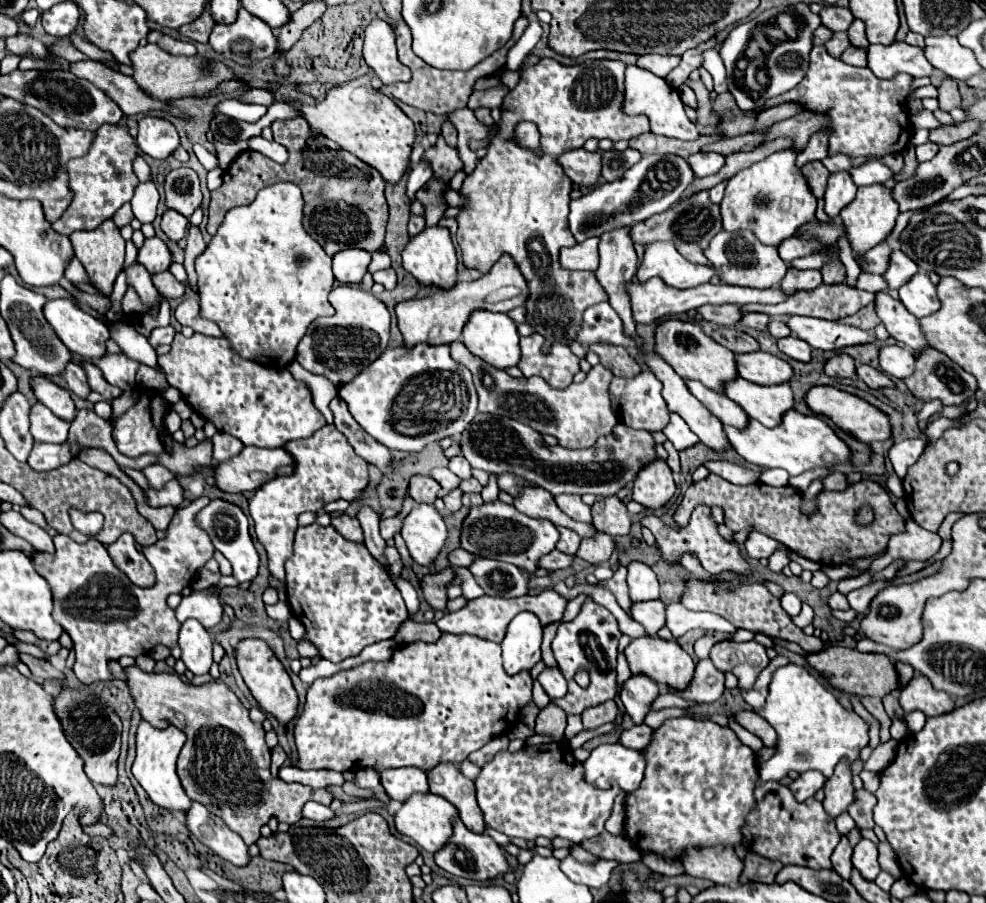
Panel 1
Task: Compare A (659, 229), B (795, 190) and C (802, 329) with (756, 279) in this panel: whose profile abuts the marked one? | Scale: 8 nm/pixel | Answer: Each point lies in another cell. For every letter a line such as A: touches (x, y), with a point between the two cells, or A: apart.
A: touches (707, 247)
B: touches (755, 236)
C: apart

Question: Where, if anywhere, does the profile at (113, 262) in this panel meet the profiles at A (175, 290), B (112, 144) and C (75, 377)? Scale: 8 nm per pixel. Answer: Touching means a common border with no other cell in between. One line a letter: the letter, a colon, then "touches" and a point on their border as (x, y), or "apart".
A: apart
B: touches (92, 228)
C: apart

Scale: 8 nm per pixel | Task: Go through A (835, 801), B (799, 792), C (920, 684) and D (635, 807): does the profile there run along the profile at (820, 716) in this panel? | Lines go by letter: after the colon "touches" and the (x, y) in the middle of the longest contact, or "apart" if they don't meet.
A: touches (838, 764)
B: touches (816, 771)
C: apart
D: touches (758, 773)

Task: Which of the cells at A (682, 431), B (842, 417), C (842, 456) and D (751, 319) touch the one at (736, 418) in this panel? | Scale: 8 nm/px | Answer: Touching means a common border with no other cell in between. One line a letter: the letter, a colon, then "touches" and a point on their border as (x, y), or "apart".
A: apart
B: apart
C: touches (736, 426)
D: apart

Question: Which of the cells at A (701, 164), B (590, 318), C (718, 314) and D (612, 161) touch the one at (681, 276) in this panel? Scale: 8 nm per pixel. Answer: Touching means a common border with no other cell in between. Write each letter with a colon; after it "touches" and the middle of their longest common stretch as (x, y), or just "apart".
A: apart
B: apart
C: apart
D: apart

